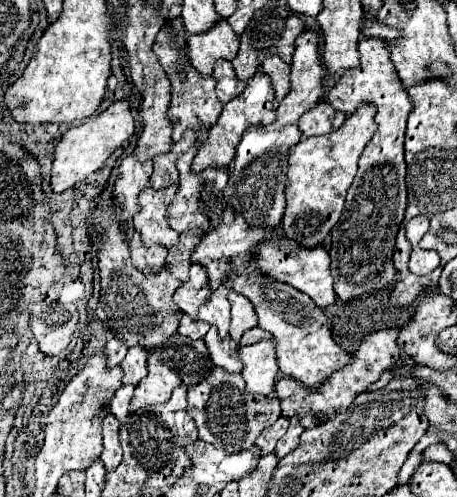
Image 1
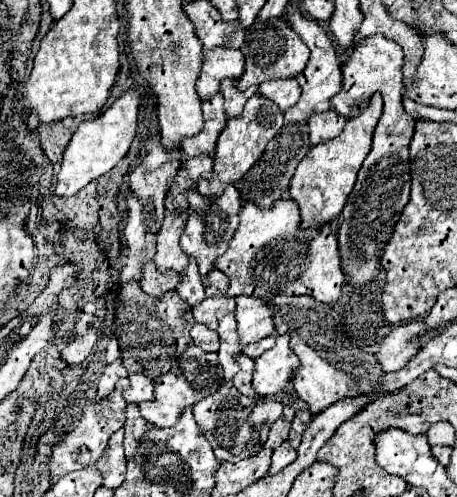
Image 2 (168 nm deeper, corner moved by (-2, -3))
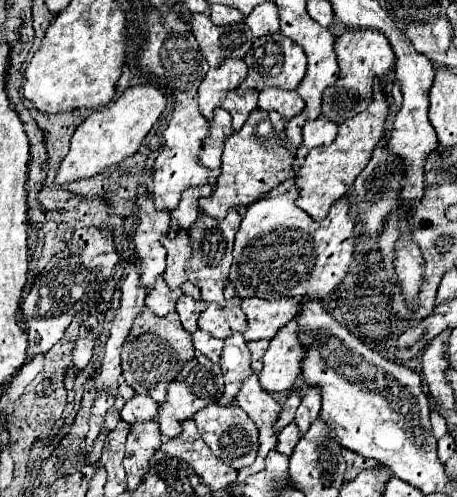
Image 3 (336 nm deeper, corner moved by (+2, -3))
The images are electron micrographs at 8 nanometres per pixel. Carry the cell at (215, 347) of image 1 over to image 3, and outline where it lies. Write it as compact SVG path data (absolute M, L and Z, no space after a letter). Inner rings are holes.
M252 372L248 378L242 380L242 388L236 396L240 408L252 418L252 422L258 426L260 430L260 450L258 450L258 458L252 466L242 468L238 472L240 480L244 480L248 474L260 472L264 468L264 456L276 448L276 432L272 430L272 424L276 422L278 414L280 414L280 404L260 388L258 384L258 374Z

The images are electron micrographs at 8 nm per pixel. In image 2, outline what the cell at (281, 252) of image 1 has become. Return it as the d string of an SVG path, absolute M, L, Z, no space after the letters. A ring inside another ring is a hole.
M276 200L270 208L248 202L240 212L240 226L216 268L230 278L230 296L256 296L270 300L278 294L310 294L318 302L330 304L340 298L344 272L340 266L338 234L330 224L320 228L300 228L300 208L296 200ZM256 262L256 266L252 266ZM292 272L300 272L292 276Z

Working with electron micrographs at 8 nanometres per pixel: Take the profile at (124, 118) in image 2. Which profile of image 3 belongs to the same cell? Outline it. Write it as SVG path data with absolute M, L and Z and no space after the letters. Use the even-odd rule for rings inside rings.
M142 84L142 86L132 86L122 92L122 96L114 102L110 102L110 108L102 108L92 112L74 132L70 140L70 152L62 160L58 174L56 174L56 184L64 186L76 180L90 178L104 168L122 162L124 158L132 156L138 146L142 144L144 136L150 132L154 122L160 118L162 110L166 108L166 100L162 92L152 86L152 84Z

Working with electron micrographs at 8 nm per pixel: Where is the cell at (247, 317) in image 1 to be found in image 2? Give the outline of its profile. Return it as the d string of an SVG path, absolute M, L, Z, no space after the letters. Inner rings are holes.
M236 296L236 322L238 334L242 344L258 342L260 338L272 336L274 330L274 310L268 306L266 300L250 298L250 296Z

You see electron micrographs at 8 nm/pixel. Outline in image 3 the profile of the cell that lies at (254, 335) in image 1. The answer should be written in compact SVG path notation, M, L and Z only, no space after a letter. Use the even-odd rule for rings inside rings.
M256 340L256 342L248 342L250 354L252 354L252 370L260 372L262 370L262 356L268 350L270 340Z

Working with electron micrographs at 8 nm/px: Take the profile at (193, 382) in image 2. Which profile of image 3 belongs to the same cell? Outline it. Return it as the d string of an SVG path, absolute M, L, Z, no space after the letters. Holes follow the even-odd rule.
M196 354L180 370L180 376L176 376L176 380L172 380L172 384L168 384L166 388L166 402L160 404L158 416L156 416L156 422L160 424L160 432L168 438L178 436L182 432L182 420L192 418L200 408L208 406L212 400L218 400L222 392L224 392L224 378L222 378L220 364L208 360L202 354Z

